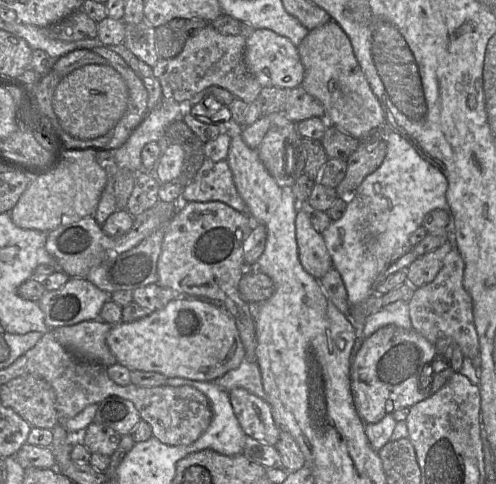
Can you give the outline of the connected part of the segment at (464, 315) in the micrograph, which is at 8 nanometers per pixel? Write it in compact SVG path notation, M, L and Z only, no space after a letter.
M453 249L443 259L435 279L415 288L408 302L412 329L430 343L448 337L457 343L466 358L476 360L479 356L479 339L474 324L473 302L463 285L465 264L460 253Z

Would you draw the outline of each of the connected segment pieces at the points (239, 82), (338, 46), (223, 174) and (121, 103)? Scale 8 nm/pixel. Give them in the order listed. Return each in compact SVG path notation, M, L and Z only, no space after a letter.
M211 24L198 34L189 36L181 52L173 58L159 59L152 67L159 80L164 100L187 104L197 93L210 86L219 86L231 92L247 104L258 97L262 86L249 72L244 60L246 38L238 35L223 35Z
M330 20L310 30L298 52L305 69L301 86L323 105L328 124L357 139L384 125L381 104L357 61L349 37L338 23Z
M206 158L196 173L193 180L184 187L181 202L208 202L208 201L220 201L235 210L249 215L249 209L242 197L239 195L237 188L233 181L233 175L231 169L226 160L220 160L217 162Z
M90 64L64 77L55 89L53 110L60 127L78 139L93 139L109 133L127 110L129 91L126 81L108 64Z

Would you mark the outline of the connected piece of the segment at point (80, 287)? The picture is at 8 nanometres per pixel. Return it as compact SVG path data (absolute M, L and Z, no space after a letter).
M70 278L63 287L46 291L38 300L38 305L51 330L99 319L101 309L109 297L107 292L85 278Z

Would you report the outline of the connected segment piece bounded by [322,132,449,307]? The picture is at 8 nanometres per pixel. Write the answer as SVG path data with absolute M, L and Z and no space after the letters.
M387 132L384 141L387 153L382 164L366 176L360 186L347 197L347 207L343 216L337 221L331 221L322 233L333 267L341 275L347 290L351 307L375 294L377 277L387 264L411 249L409 237L422 225L426 214L435 209L449 211L446 200L448 182L439 168L423 159L411 143L395 132Z

